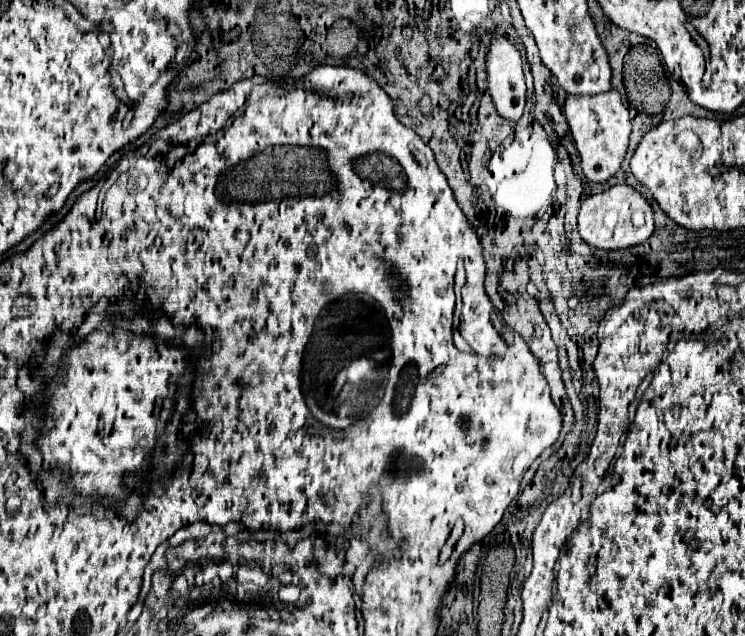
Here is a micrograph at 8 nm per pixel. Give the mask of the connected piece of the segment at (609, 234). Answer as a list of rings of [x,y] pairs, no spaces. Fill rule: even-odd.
[[[614,184],[612,188],[588,196],[582,202],[578,214],[578,232],[582,240],[600,250],[620,250],[642,244],[654,230],[654,214],[646,198],[626,184]]]

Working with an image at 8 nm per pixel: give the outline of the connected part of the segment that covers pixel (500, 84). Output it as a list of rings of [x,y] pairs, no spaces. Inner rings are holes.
[[[494,34],[488,52],[488,88],[498,114],[506,120],[518,120],[526,106],[526,82],[522,58],[508,38]]]

